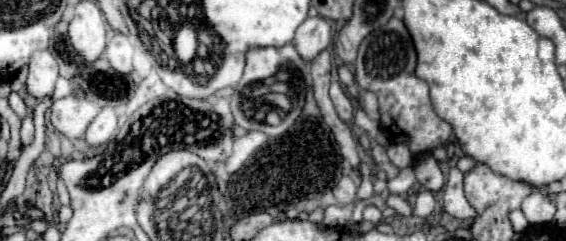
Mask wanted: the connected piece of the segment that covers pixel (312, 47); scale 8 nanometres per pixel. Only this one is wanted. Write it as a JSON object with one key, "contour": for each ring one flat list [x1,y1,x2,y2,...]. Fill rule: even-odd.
{"contour":[[309,16,297,28,293,44,299,50,301,58,309,62,311,58,315,58,315,54,331,44,331,24,321,16]]}

